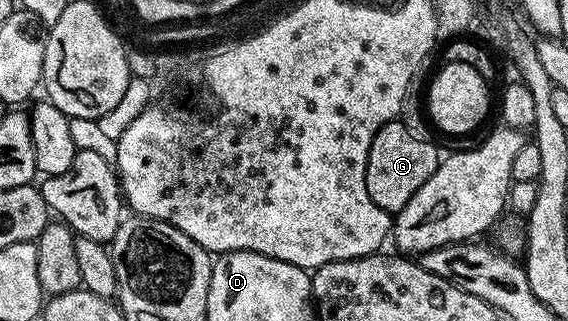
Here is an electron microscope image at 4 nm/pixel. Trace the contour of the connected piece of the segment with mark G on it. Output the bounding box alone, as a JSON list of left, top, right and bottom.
[365,120,441,216]

